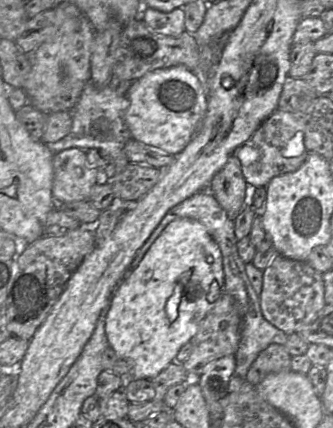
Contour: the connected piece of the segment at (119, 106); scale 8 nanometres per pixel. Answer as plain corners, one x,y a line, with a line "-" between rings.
89,80
78,103
71,111
73,118
71,131
57,142
46,143
47,147
53,154
69,148
78,148
83,151
92,148
102,150
115,165
116,171
123,171
130,163
125,155
124,147
130,139
133,139
124,118
129,104
127,96
117,94
110,84
99,89

